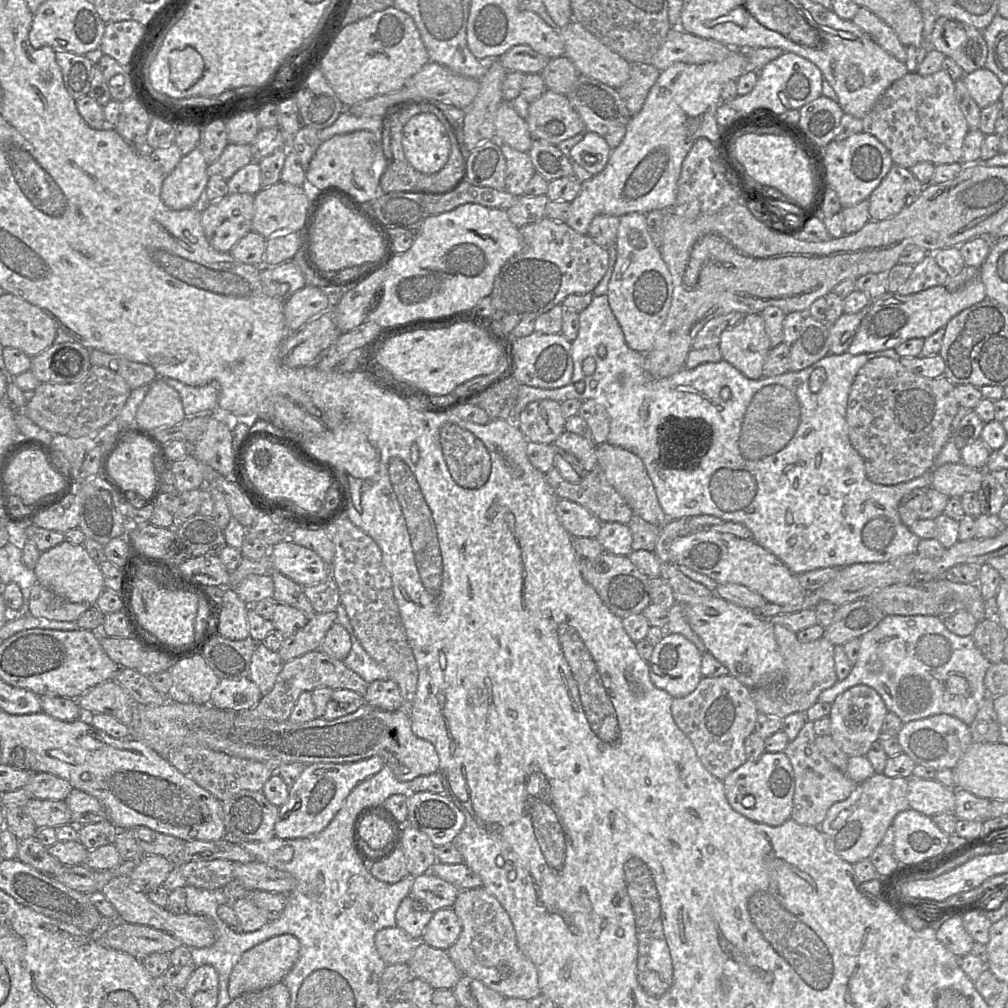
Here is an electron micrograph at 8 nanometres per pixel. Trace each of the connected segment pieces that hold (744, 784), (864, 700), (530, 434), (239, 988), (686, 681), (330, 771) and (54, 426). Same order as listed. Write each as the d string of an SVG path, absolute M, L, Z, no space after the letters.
M764 752L757 760L746 760L724 780L725 796L733 810L757 823L780 826L791 816L795 791L794 772L784 752Z
M864 684L856 685L838 695L829 713L830 736L848 756L865 756L873 742L880 739L880 732L888 709L880 694Z
M540 400L528 404L515 422L528 441L553 444L565 431L566 419L562 415L561 403Z
M282 934L267 939L242 954L229 978L229 996L233 1000L238 996L254 991L260 991L276 983L293 968L299 958L300 942L291 934Z
M665 633L664 637L653 646L648 663L652 683L657 688L665 690L672 697L687 696L696 689L703 677L701 651L681 634Z
M378 755L350 763L306 765L299 778L289 788L287 801L279 807L274 827L275 836L280 839L298 839L318 834L334 818L354 787L378 773L384 765L383 758Z
M92 366L76 383L41 383L24 411L37 426L53 435L79 438L99 431L117 418L131 391L125 379L118 373L105 367Z

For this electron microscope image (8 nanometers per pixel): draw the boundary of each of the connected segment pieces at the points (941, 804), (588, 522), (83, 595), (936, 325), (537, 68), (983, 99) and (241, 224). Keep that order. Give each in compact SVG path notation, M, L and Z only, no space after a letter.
M906 779L907 799L911 809L929 817L938 813L953 813L957 788L948 788L935 779Z
M566 499L558 500L556 515L572 538L596 538L602 526L602 522L594 514L581 505Z
M63 541L57 546L43 551L34 572L38 583L73 603L87 602L95 605L105 590L104 575L100 566L83 545L74 545Z
M978 275L968 281L963 288L949 292L945 286L934 286L924 291L900 295L886 292L873 299L865 309L857 332L848 348L852 355L895 349L908 339L927 338L937 330L945 328L947 323L962 310L977 304L986 298L983 282Z
M516 45L501 55L498 60L507 71L524 74L540 73L550 58L536 52L528 45Z
M985 67L965 74L963 81L969 94L981 109L999 101L1005 87L998 77Z
M227 194L208 202L203 201L201 224L209 244L217 251L229 252L249 231L252 231L254 195Z

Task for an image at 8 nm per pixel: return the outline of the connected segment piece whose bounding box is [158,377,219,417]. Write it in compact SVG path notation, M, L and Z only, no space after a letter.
M170 377L158 378L162 378L165 383L173 387L179 393L186 417L194 414L199 416L216 413L219 402L219 391L215 385L190 386Z

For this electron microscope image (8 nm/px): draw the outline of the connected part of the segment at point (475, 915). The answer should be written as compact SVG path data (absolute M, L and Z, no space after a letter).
M484 887L463 890L452 908L461 921L461 933L446 951L462 975L481 981L505 998L530 1000L541 994L536 967L518 947L512 921L494 896Z

